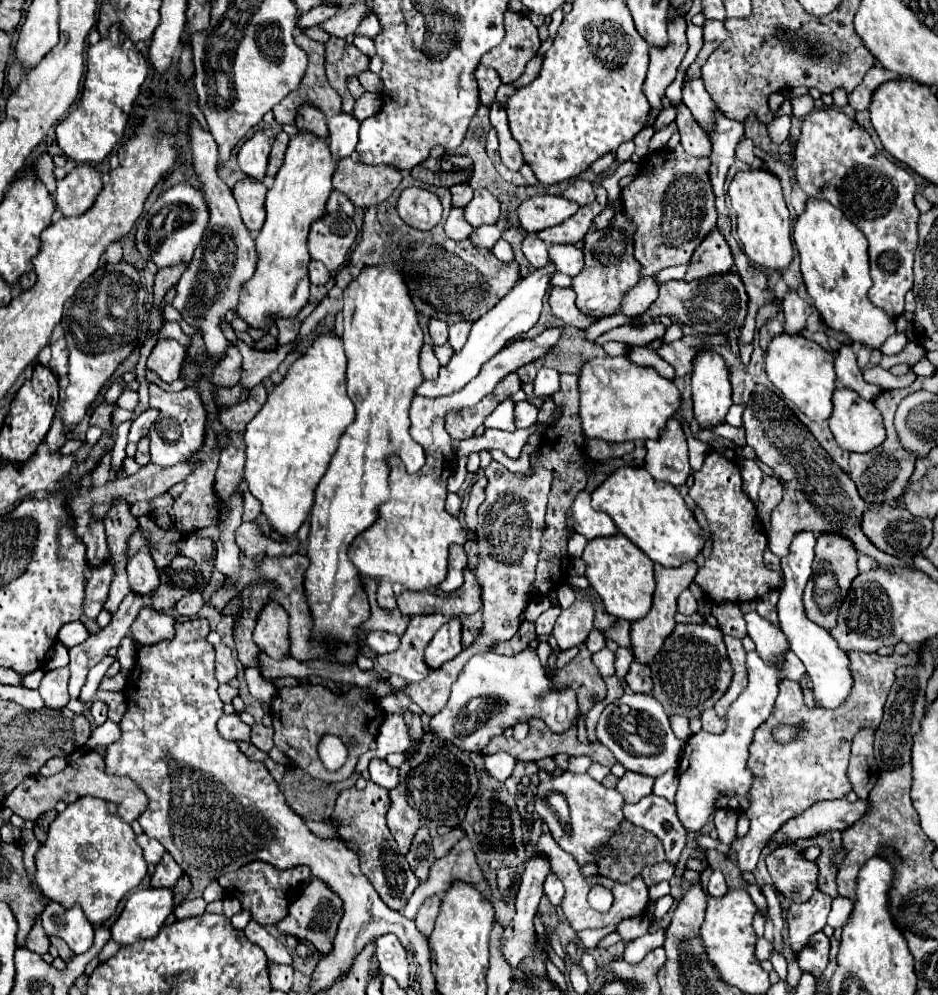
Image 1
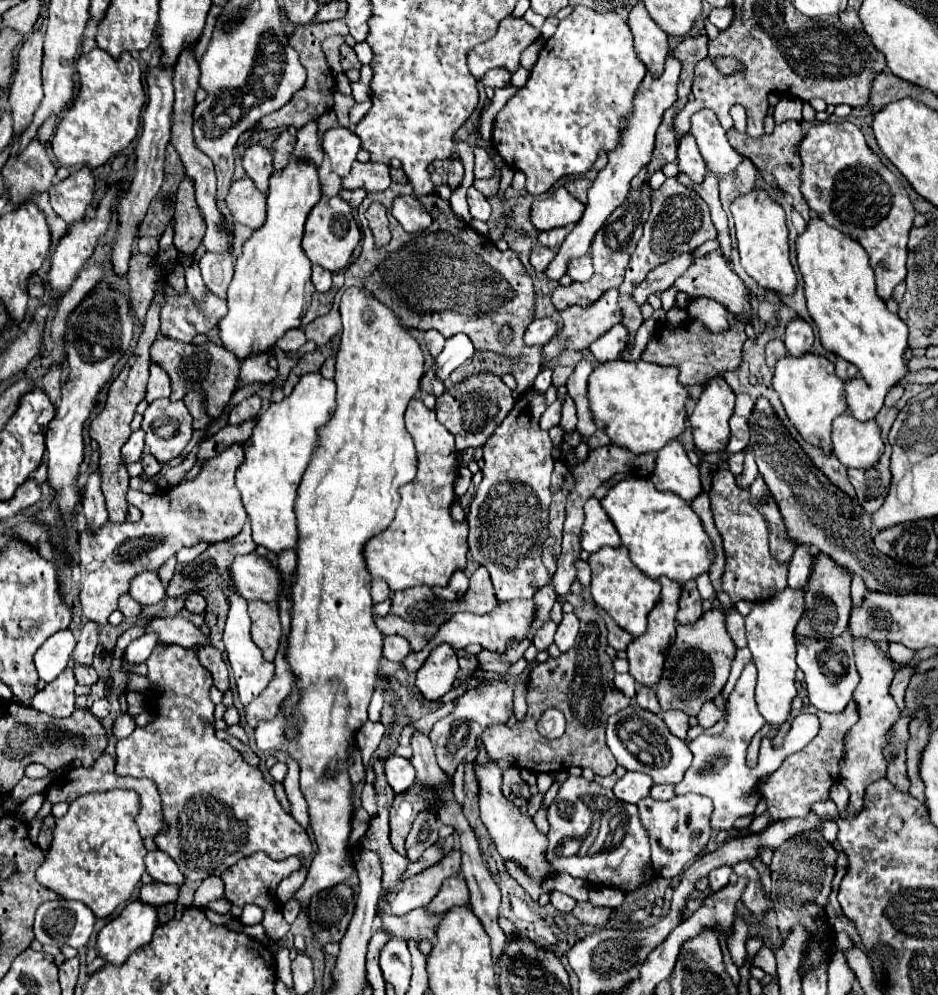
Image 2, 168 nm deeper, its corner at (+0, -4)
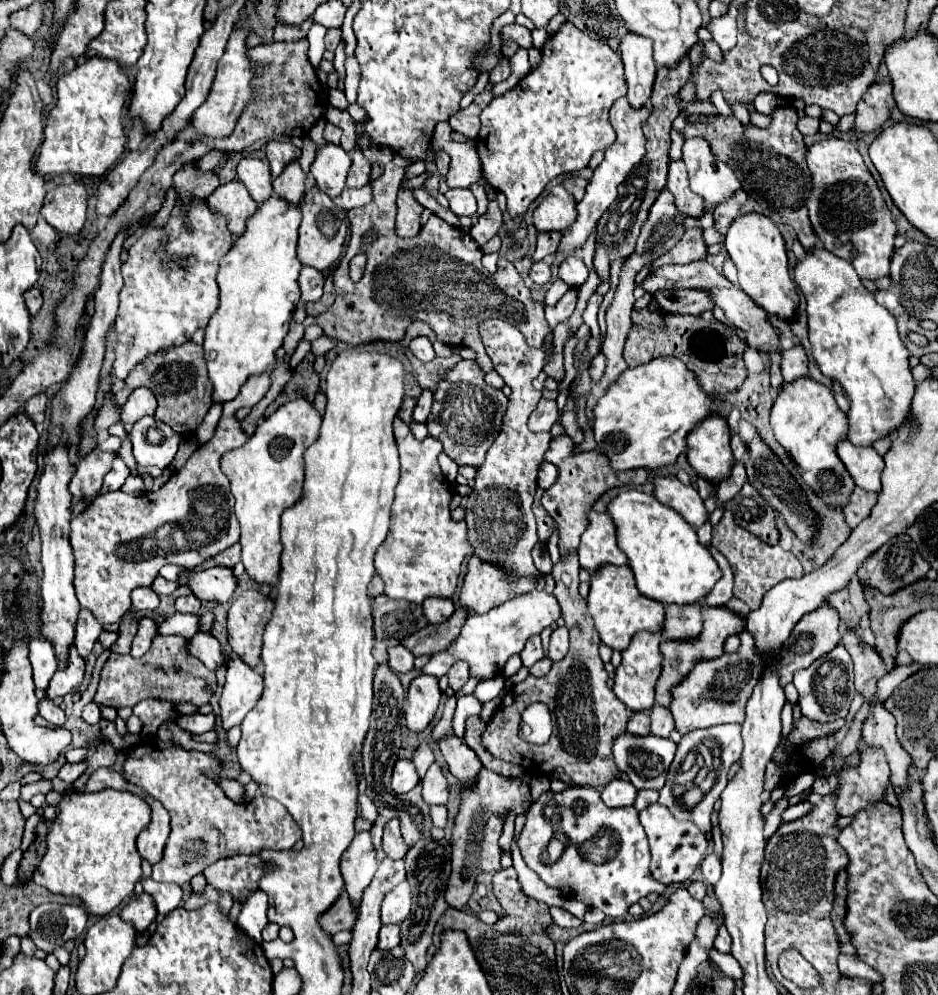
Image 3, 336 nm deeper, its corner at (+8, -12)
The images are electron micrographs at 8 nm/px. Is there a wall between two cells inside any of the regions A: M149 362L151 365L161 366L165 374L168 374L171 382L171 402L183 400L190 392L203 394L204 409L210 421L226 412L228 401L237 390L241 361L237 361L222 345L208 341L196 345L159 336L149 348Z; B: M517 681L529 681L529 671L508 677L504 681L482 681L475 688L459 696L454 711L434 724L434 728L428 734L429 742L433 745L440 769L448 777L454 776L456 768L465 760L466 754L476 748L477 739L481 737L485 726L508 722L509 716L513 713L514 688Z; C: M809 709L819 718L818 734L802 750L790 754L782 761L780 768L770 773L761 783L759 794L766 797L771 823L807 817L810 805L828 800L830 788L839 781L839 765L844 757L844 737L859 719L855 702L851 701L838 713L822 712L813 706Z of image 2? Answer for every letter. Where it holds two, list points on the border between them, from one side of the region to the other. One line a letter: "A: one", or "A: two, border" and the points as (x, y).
A: one
B: one
C: one

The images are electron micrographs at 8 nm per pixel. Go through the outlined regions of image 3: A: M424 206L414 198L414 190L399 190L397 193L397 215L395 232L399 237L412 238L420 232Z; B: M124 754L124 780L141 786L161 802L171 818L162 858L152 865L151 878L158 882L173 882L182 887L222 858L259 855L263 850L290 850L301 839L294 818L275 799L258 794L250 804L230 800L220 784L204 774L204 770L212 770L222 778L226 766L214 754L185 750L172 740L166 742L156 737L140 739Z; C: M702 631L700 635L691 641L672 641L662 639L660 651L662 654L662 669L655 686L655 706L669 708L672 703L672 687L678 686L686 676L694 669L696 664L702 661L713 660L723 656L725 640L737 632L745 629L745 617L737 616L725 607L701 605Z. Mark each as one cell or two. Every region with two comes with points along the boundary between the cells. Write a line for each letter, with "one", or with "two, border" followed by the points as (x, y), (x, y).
A: one
B: one
C: one

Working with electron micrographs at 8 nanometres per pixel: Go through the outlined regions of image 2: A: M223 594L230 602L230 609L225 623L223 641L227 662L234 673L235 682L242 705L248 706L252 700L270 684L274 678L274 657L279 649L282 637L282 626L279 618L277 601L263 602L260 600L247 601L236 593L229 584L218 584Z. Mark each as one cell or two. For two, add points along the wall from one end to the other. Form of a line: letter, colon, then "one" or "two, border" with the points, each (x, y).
A: two, border (248, 601), (246, 608), (250, 621), (250, 637), (262, 655), (272, 662)

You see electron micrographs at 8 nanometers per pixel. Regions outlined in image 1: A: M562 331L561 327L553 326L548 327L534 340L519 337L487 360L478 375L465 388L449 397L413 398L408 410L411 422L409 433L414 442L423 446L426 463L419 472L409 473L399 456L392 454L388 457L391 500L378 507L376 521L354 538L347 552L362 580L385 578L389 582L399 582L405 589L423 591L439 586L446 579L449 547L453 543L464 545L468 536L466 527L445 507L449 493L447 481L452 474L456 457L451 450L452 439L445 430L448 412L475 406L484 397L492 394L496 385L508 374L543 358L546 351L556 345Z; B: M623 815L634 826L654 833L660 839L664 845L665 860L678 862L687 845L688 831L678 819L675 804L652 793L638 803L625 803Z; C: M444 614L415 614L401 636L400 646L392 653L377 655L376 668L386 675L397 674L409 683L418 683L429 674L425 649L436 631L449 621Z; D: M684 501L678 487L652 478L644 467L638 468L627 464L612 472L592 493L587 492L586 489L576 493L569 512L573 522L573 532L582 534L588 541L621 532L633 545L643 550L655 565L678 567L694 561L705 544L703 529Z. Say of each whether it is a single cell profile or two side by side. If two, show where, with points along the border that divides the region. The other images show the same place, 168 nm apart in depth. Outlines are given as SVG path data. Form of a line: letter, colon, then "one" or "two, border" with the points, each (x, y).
A: one
B: one
C: one
D: two, border (591, 493), (590, 505), (596, 510), (603, 511), (613, 522), (617, 531)

